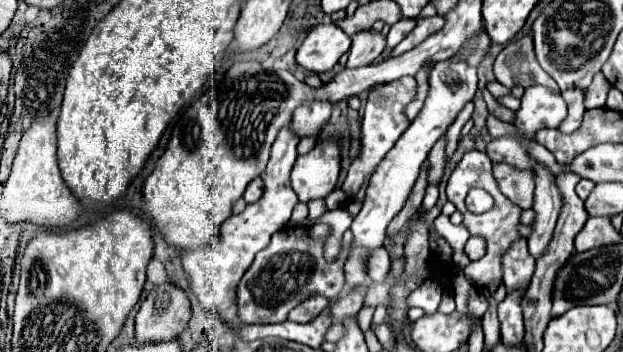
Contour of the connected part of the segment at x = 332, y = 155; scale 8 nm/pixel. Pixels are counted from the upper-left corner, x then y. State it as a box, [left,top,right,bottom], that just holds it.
[291,142,339,202]

